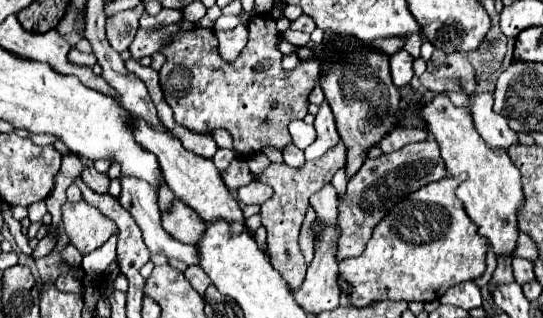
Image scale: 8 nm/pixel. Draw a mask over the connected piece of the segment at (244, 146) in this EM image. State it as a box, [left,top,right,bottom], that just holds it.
[159,16,321,156]

